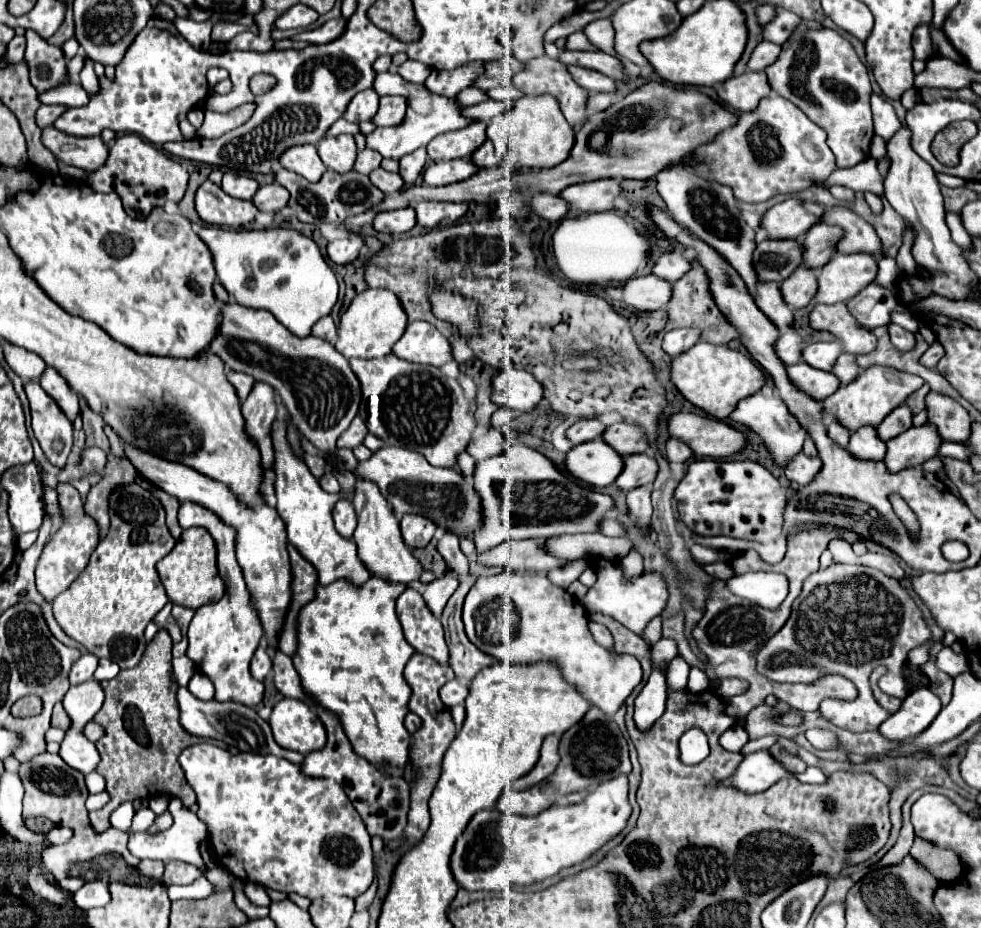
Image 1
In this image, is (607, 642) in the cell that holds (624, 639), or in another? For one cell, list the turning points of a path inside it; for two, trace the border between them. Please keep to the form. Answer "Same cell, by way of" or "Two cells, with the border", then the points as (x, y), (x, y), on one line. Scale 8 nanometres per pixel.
Two cells, with the border (590, 620), (602, 623), (603, 625), (607, 626), (607, 629), (609, 629), (614, 639), (613, 648)

